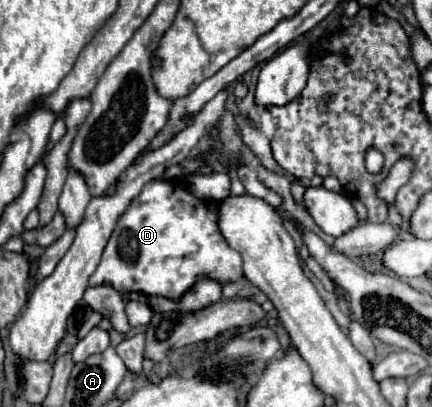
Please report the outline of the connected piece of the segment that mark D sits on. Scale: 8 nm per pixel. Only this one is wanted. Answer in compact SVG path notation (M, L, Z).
M149 181L119 217L89 285L111 285L117 291L161 295L177 301L187 289L191 289L199 275L215 277L219 283L229 283L243 275L239 253L235 253L235 249L219 237L219 229L215 229L215 207L197 199L181 181Z

